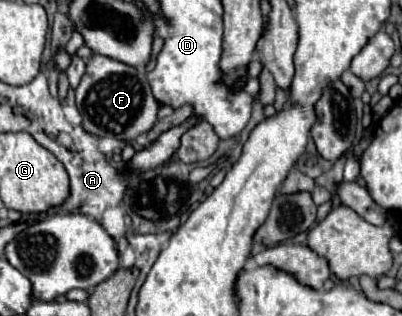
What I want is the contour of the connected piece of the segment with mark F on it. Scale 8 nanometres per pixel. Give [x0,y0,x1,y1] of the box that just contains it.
[75,55,159,141]

